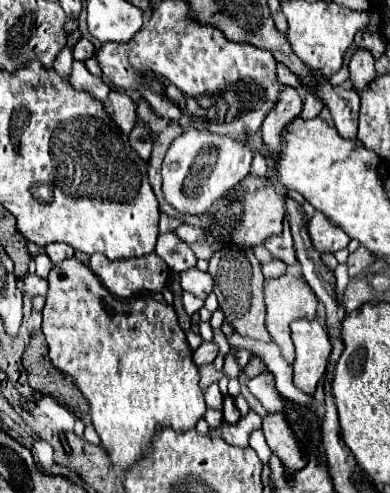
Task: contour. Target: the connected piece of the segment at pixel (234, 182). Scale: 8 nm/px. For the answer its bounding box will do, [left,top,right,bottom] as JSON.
[162,130,252,214]

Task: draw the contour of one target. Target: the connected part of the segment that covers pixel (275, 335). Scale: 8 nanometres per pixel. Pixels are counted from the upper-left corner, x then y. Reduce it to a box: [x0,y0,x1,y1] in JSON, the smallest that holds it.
[264,274,318,366]

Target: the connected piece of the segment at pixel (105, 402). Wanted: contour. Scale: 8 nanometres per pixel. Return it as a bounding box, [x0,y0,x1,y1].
[42,258,206,472]

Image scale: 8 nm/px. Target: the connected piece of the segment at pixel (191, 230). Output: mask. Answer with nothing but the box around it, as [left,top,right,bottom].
[174,224,202,244]

